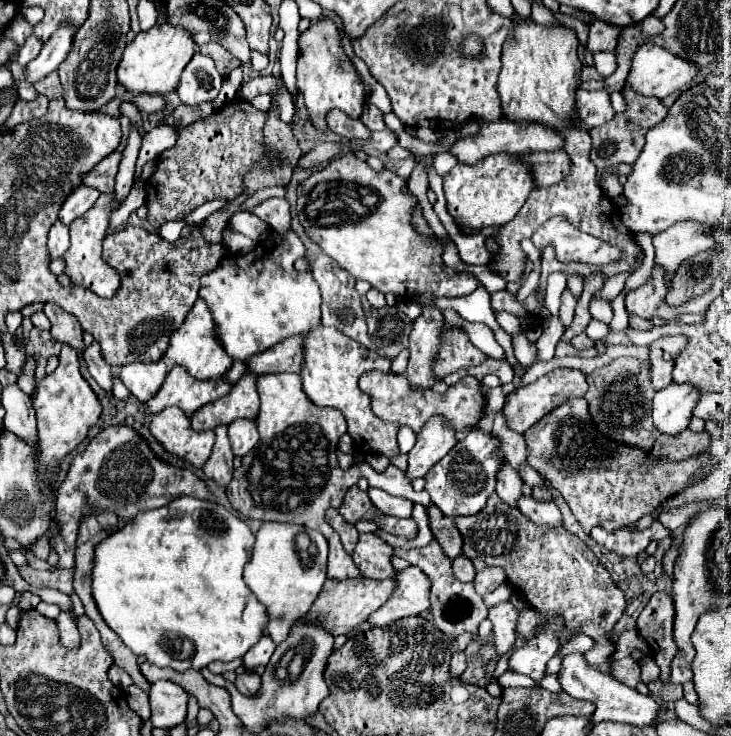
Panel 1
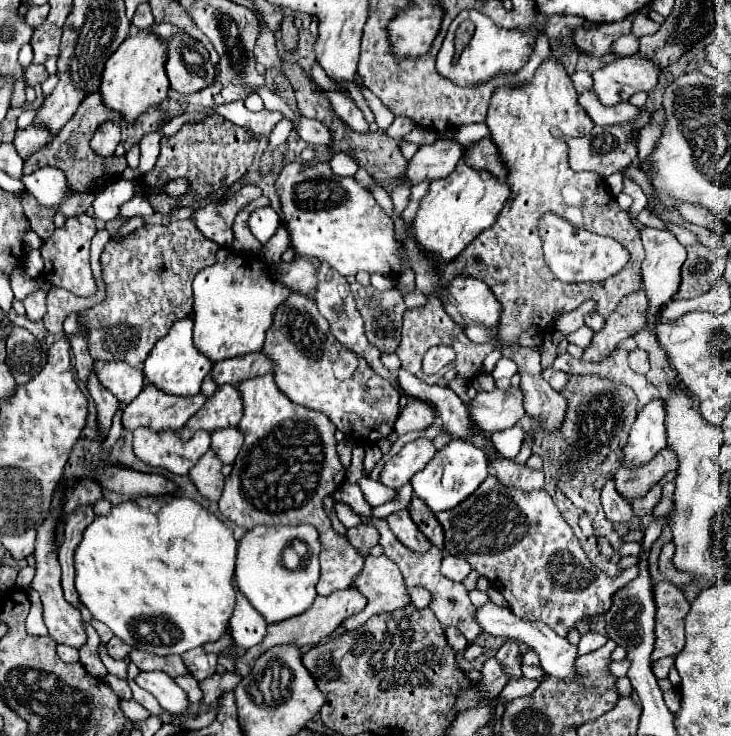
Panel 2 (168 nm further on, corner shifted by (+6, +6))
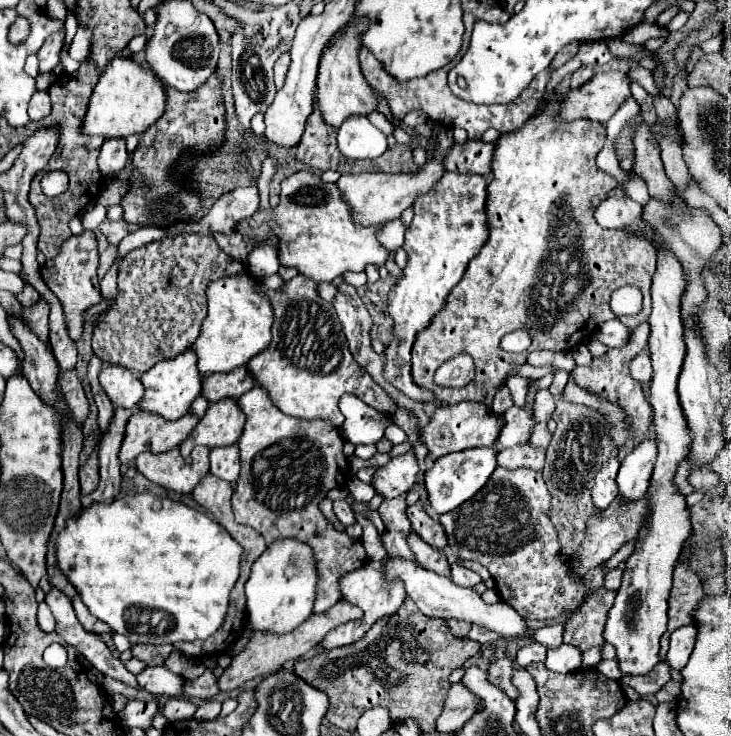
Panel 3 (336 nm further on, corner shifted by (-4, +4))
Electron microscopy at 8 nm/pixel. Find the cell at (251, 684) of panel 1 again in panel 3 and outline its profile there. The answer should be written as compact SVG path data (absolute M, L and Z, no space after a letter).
M206 670L196 680L184 680L184 696L188 698L200 698L200 700L212 700L220 694L216 678L210 670Z

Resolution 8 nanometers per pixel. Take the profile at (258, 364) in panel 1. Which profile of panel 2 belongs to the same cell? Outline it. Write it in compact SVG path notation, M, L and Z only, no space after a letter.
M252 352L248 356L236 356L236 360L222 360L216 362L212 368L214 382L220 384L238 384L246 378L262 376L272 372L272 360L268 362L266 352Z

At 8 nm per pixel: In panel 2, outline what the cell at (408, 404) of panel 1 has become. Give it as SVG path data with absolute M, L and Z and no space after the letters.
M410 400L402 410L402 414L398 416L394 430L398 436L406 432L422 432L428 426L432 426L434 420L436 420L436 410L432 410L430 404L424 404L424 400Z

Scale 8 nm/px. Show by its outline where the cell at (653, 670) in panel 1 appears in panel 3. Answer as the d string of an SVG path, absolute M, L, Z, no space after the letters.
M602 660L602 662L596 666L596 670L600 670L602 674L606 674L606 678L612 678L612 680L618 680L618 678L622 676L616 660Z

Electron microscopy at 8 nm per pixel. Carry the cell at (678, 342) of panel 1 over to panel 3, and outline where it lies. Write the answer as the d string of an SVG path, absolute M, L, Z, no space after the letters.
M646 352L638 354L632 362L630 362L630 376L636 382L648 382L652 378L652 362L650 356Z

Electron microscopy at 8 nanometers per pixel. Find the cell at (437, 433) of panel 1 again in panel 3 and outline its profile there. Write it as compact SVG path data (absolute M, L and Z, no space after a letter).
M410 450L404 456L392 458L386 466L378 468L372 476L372 486L382 498L394 498L414 488L418 478L416 454Z

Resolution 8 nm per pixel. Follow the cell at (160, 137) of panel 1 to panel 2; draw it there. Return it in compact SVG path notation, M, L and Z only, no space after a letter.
M114 178L100 192L96 194L94 200L94 216L110 222L116 220L120 214L120 206L130 202L136 196L136 182L134 180L124 180L124 178Z

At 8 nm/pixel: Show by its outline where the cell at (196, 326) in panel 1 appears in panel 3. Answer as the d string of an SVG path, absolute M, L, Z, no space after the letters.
M186 350L184 354L180 354L174 360L158 362L152 370L148 370L140 376L140 382L144 386L144 398L138 404L138 408L144 412L154 412L154 414L162 416L164 420L178 420L180 416L184 416L188 412L192 400L202 390L202 378L198 376L196 356L192 350Z

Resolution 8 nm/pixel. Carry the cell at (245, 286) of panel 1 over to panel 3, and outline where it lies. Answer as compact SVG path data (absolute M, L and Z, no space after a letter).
M248 274L226 276L208 286L208 316L202 322L198 340L192 350L198 358L200 376L230 372L244 366L254 354L260 354L270 344L272 306L264 294L256 292L256 280Z

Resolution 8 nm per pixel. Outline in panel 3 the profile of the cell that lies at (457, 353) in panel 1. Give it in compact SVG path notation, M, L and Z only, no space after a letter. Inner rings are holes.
M552 96L546 104L546 108L538 114L534 114L530 120L524 122L522 128L510 132L510 134L502 134L500 140L496 142L496 150L494 150L494 158L492 158L492 180L488 184L488 196L486 196L486 216L488 216L488 240L486 244L482 246L480 254L476 258L472 258L472 262L468 264L466 272L464 272L464 278L460 280L458 286L454 286L454 290L448 294L448 302L446 302L446 308L442 310L442 314L438 314L432 324L422 330L414 342L414 348L412 348L412 378L418 386L426 388L426 390L432 390L434 396L444 404L454 404L454 402L462 402L462 400L470 400L470 402L482 402L484 406L492 408L492 400L494 400L494 394L498 392L498 388L502 388L506 384L506 380L510 378L512 370L526 364L526 354L534 352L534 350L552 350L552 352L558 352L558 350L572 350L574 346L586 342L594 330L606 322L606 320L612 320L616 318L610 310L610 294L620 288L620 286L626 286L626 284L632 284L636 288L642 290L642 296L644 296L644 306L642 306L642 314L636 314L636 316L620 316L620 322L626 324L630 330L634 330L638 324L646 322L648 316L650 316L650 310L652 310L652 300L650 300L650 284L652 284L652 276L654 276L654 270L656 270L656 248L648 242L648 240L638 240L638 238L628 238L622 230L606 230L606 228L600 228L596 222L594 222L594 210L590 206L590 200L594 196L606 196L612 188L618 186L616 178L612 178L610 174L606 174L604 170L600 170L596 166L596 154L602 150L604 142L606 142L606 128L600 124L600 122L592 122L592 120L574 120L574 122L558 122L556 118L556 110L558 110L558 96ZM520 324L546 324L546 328L526 328L530 332L530 338L532 338L532 344L530 348L524 352L524 354L508 354L504 350L500 350L500 340L504 334L508 332L514 332L518 328L522 328ZM458 354L470 354L474 364L476 364L476 376L474 380L466 386L466 388L442 388L442 386L436 386L434 384L434 372L440 368L440 364L448 362L450 358L458 356Z

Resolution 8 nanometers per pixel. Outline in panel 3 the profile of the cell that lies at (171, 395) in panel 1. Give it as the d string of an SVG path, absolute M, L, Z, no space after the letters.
M134 412L126 424L122 448L120 448L120 462L132 462L140 452L166 452L176 448L198 424L198 416L186 414L174 422L166 422L150 412Z

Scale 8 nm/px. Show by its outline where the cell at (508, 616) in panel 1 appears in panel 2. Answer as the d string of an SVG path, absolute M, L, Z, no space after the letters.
M506 640L500 650L496 652L496 658L506 666L506 672L510 674L510 678L520 678L522 672L520 672L520 660L518 660L518 644L516 640Z

